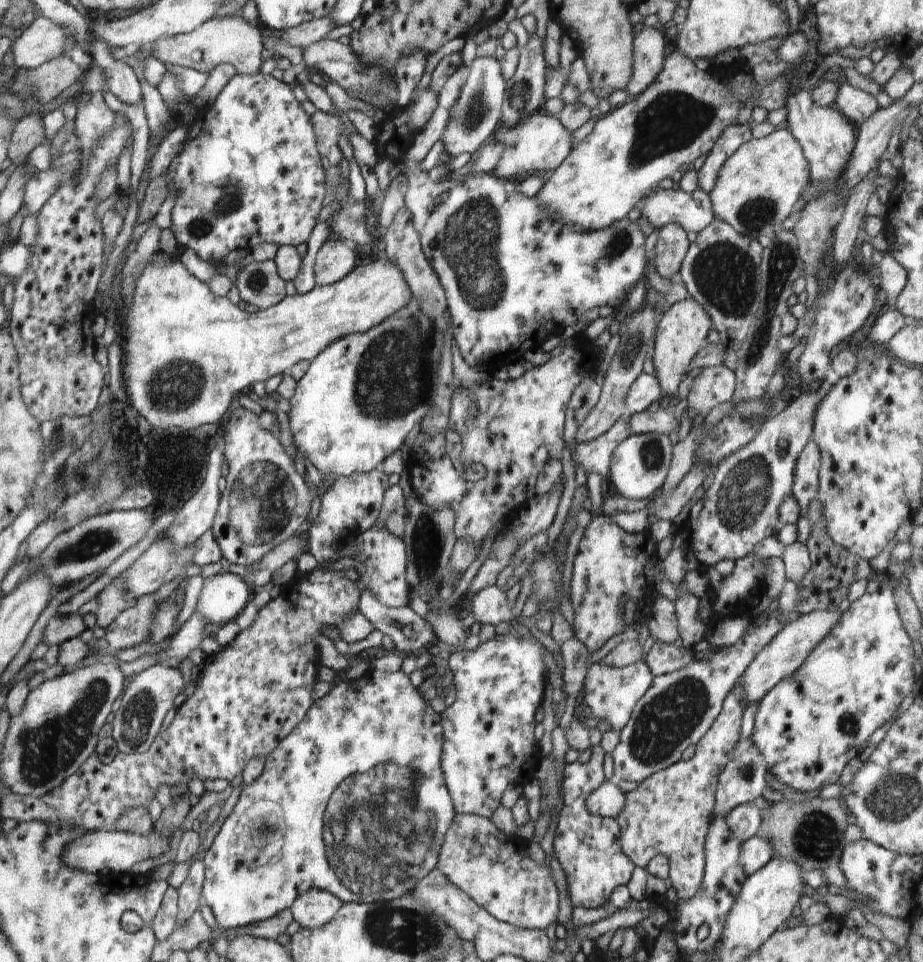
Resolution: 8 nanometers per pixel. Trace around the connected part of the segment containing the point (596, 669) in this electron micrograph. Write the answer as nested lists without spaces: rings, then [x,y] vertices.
[[[596,660],[587,670],[584,677],[585,703],[591,710],[593,721],[606,720],[611,730],[620,732],[630,720],[636,703],[651,687],[655,677],[645,660],[625,667],[609,667],[602,660]]]

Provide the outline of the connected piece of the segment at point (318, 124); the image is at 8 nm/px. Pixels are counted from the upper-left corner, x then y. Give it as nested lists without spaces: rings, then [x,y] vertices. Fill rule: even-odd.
[[[303,101],[300,104],[310,117],[318,141],[319,154],[325,154],[334,144],[338,146],[338,139],[342,132],[349,136],[345,123],[338,116],[329,116],[328,113],[320,111],[311,101]]]

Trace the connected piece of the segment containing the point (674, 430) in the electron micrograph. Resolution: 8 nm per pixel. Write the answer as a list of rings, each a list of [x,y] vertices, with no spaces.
[[[660,407],[656,412],[649,413],[643,410],[634,413],[628,420],[628,430],[630,434],[667,434],[675,437],[678,434],[679,425],[674,418],[673,410],[665,410]]]

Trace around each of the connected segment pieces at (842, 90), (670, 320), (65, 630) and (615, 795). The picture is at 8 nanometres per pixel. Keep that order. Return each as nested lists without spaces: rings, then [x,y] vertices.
[[[839,78],[834,106],[852,123],[859,126],[866,122],[880,106],[875,96],[850,86]]]
[[[692,297],[676,301],[663,313],[657,322],[654,338],[652,362],[662,397],[676,398],[678,386],[688,374],[692,359],[700,352],[701,344],[706,340],[712,321],[708,313]]]
[[[78,613],[55,615],[44,627],[42,643],[47,647],[59,646],[65,640],[80,636],[86,629],[83,618]]]
[[[606,779],[592,794],[588,795],[587,809],[598,817],[610,817],[615,819],[625,805],[625,792]]]

